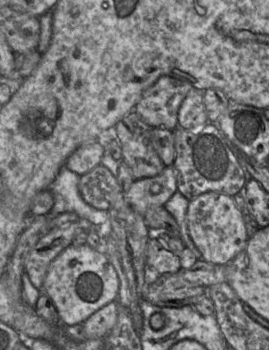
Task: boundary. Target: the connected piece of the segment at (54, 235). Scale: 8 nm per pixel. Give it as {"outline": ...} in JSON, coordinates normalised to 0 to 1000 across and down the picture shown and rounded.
{"outline":[[[286,631],[167,669],[112,717],[93,749],[93,777],[115,809],[160,837],[160,806],[193,743],[242,709],[268,700],[275,677],[301,660],[331,660],[338,643]]]}

